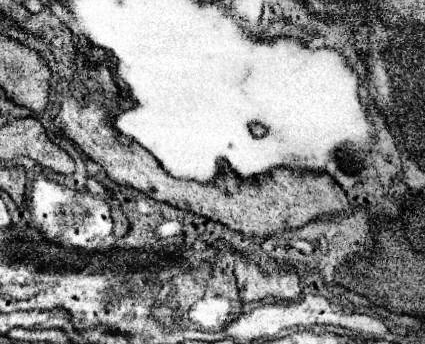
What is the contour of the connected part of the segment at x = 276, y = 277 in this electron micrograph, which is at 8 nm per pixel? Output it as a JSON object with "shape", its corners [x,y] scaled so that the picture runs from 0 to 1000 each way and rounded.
{"shape":[[[555,741],[551,782],[565,863],[574,875],[612,875],[621,863],[649,869],[701,869],[711,858],[706,799],[673,788],[668,770],[640,794],[621,794],[616,776],[579,741]]]}

